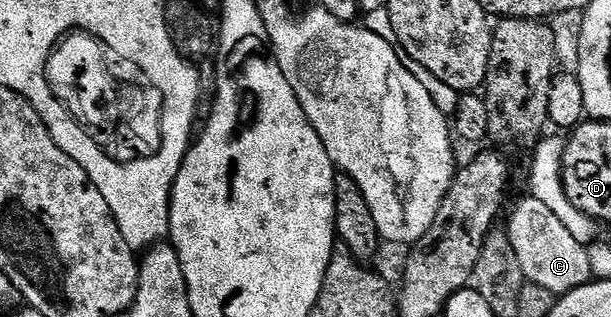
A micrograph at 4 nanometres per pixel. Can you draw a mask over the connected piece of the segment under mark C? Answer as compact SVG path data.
M521 199L513 207L509 215L509 227L507 234L511 241L511 249L515 251L515 257L519 257L519 265L523 265L523 273L528 282L535 285L543 285L543 289L551 289L551 293L558 297L566 295L568 291L574 291L590 282L594 278L589 260L589 247L581 244L573 236L573 231L544 203L541 199Z

